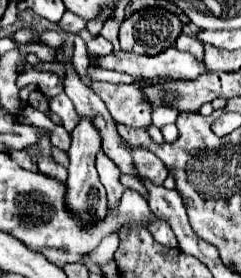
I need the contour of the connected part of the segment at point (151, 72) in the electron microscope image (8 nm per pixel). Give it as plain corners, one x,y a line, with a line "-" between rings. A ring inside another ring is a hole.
169,47
167,51
163,51
163,55
135,55
129,51
119,51
119,53
109,53
107,57
97,57
95,59
99,67
103,69
111,69
117,73
125,73
131,77
141,77
141,79
197,79
199,75
203,75
207,69
201,61
197,61
191,53
183,53
177,51
175,47

